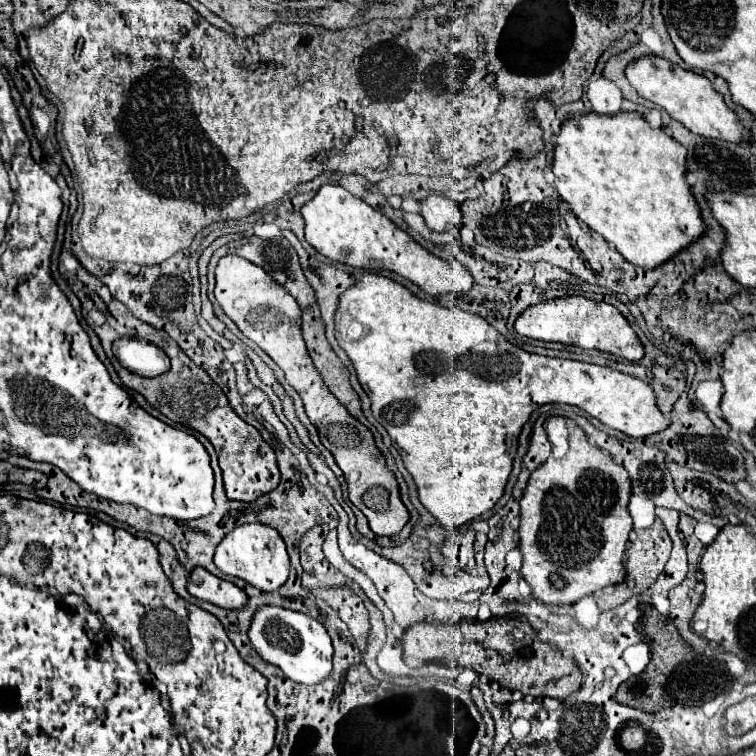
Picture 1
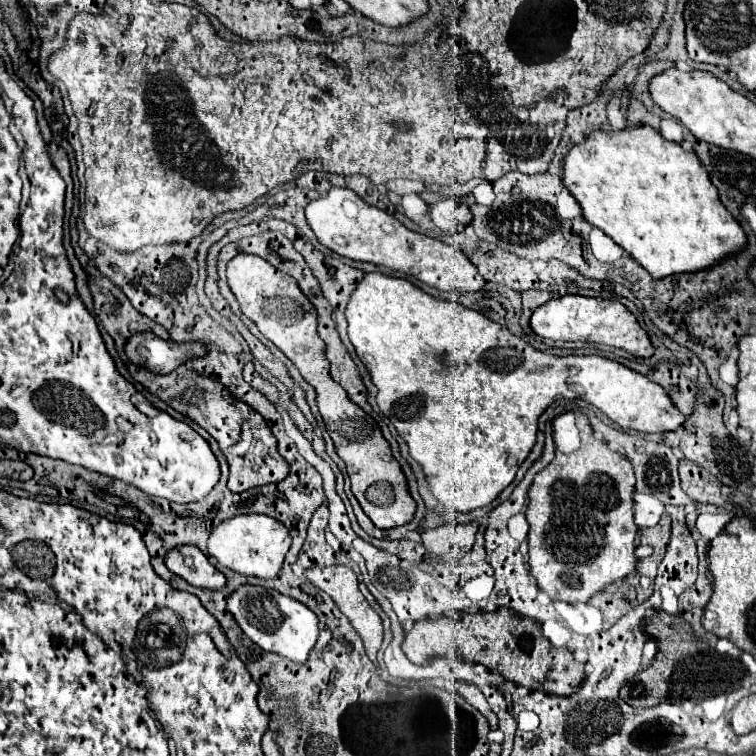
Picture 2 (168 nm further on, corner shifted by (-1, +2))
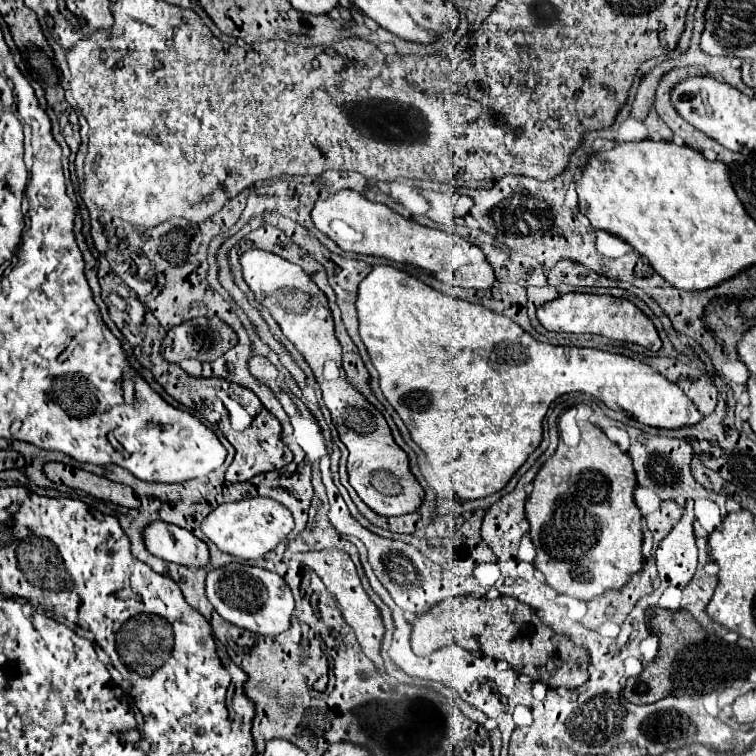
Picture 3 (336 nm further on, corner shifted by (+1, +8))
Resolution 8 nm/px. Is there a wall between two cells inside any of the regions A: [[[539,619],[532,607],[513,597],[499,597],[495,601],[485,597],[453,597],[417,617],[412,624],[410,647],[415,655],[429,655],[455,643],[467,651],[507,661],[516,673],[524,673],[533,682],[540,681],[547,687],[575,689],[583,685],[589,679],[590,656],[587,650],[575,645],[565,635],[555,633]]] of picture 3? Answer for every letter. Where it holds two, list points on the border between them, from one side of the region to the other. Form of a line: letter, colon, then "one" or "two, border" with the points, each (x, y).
A: one

